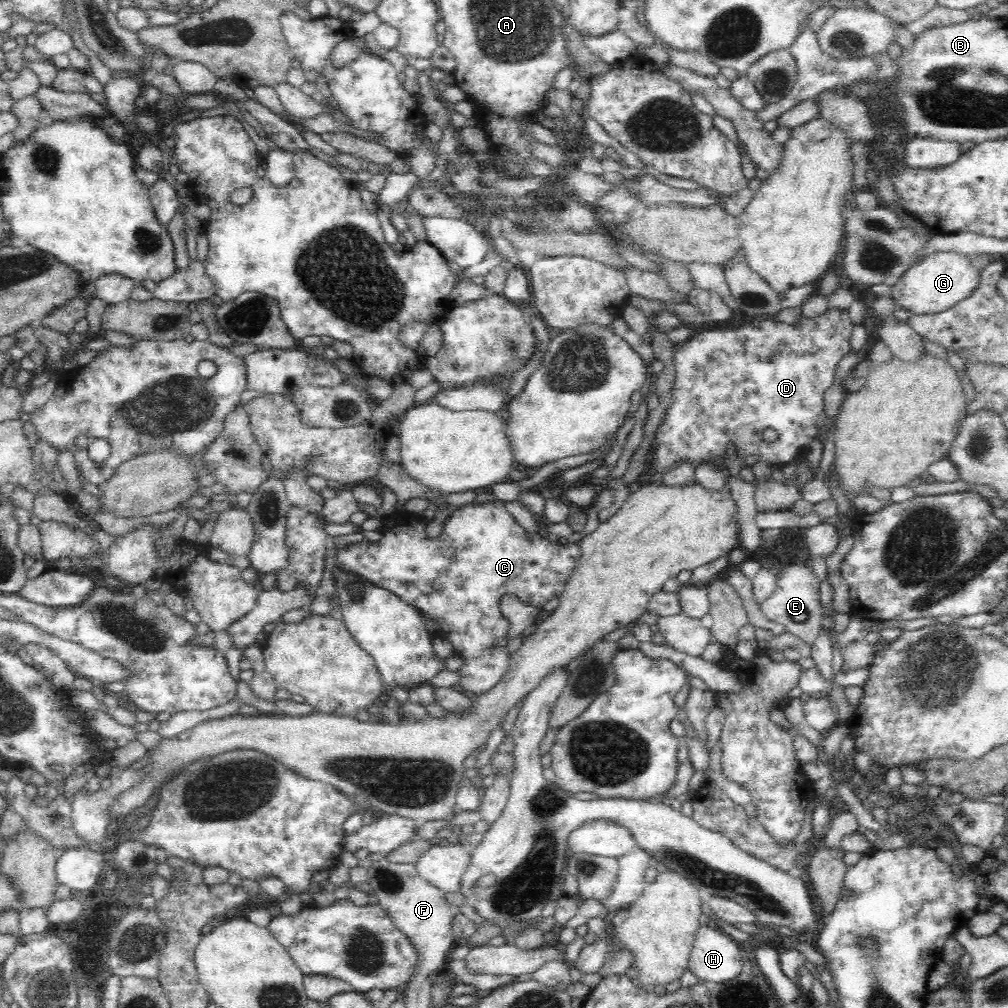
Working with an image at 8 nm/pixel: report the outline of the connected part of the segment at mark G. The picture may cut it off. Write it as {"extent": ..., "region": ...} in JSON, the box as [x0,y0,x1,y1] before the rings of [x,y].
{"extent":[891,251,979,315],"region":[[[952,251],[932,253],[909,268],[896,284],[891,286],[892,304],[910,315],[944,312],[964,300],[978,286],[979,272],[968,257]]]}

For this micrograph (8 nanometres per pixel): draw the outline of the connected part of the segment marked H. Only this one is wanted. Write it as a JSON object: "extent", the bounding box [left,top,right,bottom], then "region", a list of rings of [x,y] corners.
{"extent":[689,925,744,984],"region":[[[713,925],[697,930],[689,970],[700,982],[722,984],[742,972],[744,954],[740,954],[740,946],[728,938],[729,935]]]}

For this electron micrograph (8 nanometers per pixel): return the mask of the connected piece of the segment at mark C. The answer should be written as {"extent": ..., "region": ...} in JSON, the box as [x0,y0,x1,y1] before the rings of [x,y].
{"extent":[337,500,579,695],"region":[[[496,500],[457,507],[450,514],[438,538],[426,535],[422,521],[413,526],[389,526],[378,542],[365,538],[339,549],[337,568],[389,590],[420,610],[422,614],[429,614],[436,619],[440,630],[446,632],[444,638],[452,642],[453,650],[466,660],[465,665],[459,670],[461,679],[457,688],[479,695],[494,688],[508,670],[509,657],[505,654],[505,648],[509,623],[506,618],[502,618],[500,612],[502,596],[514,594],[524,604],[543,606],[550,598],[560,596],[579,556],[579,543],[568,543],[560,547],[557,542],[547,539],[546,536],[526,531],[504,509],[504,503]]]}

